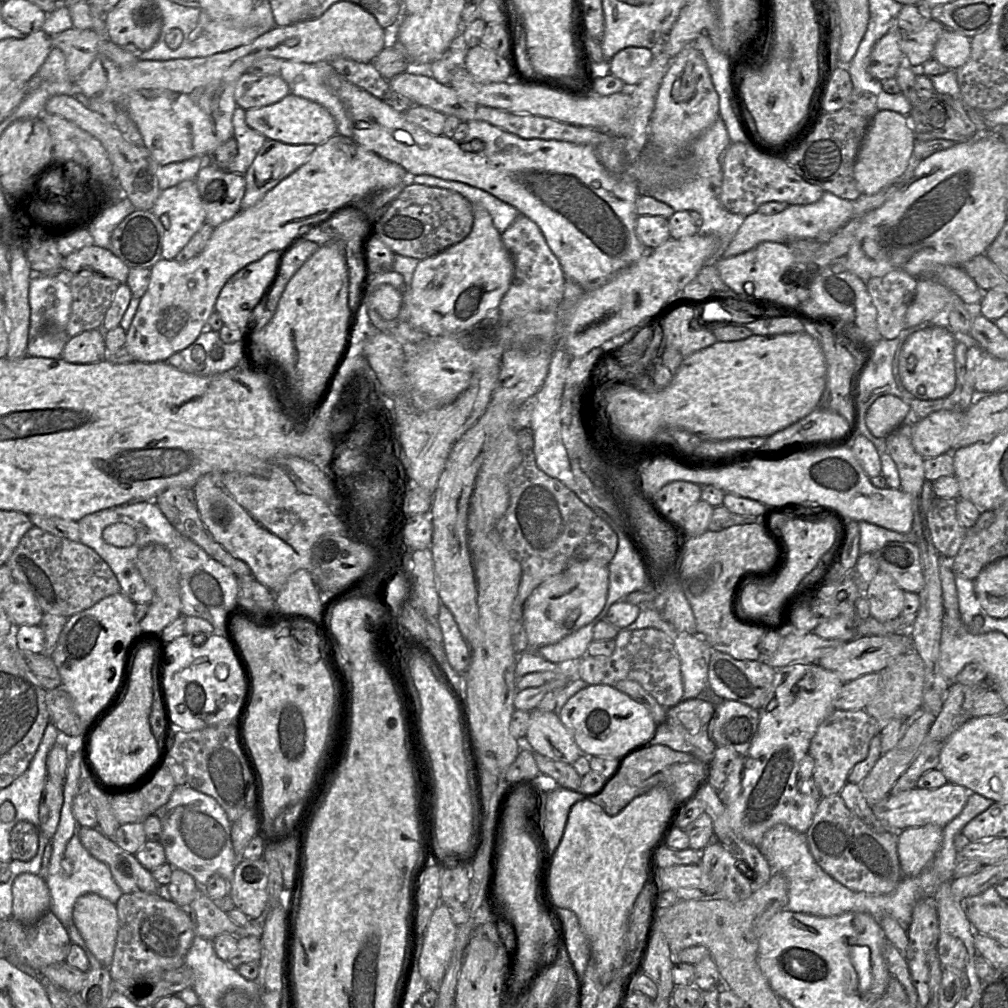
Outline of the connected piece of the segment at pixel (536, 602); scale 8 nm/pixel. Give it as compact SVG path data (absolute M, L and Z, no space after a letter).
M576 560L559 574L537 586L523 606L523 620L530 649L554 644L589 624L603 610L609 585L608 565L595 560Z

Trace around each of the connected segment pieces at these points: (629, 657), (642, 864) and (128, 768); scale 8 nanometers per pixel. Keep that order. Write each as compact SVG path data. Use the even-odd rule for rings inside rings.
M656 628L621 630L615 638L615 649L610 656L583 656L570 664L575 673L589 685L614 686L620 680L639 683L664 707L677 705L683 698L683 680L678 654L671 639Z
M656 785L648 792L635 797L628 803L628 805L614 816L610 816L598 805L592 803L590 800L583 799L576 802L570 809L566 827L561 838L561 841L556 848L554 854L550 859L550 874L548 879L549 897L554 908L566 908L572 910L577 916L579 924L586 935L590 948L592 960L596 964L596 969L600 977L602 984L609 984L616 976L620 975L620 969L622 968L625 959L626 950L626 932L630 913L632 911L635 900L646 886L646 858L649 848L659 837L672 808L672 795L664 785Z
M155 639L139 643L123 701L92 736L90 757L107 783L120 784L135 780L157 757L158 742L151 731L150 714L156 683L152 672L159 649L160 644Z

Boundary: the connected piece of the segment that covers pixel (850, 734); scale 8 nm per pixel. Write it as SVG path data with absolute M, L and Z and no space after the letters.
M836 710L819 725L813 736L808 754L815 761L813 780L822 797L838 795L848 782L851 769L863 761L872 738L880 733L881 725L865 710Z

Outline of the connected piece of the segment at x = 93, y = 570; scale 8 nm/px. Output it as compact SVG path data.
M35 525L21 538L6 565L13 580L31 590L44 614L71 617L103 598L121 592L114 572L92 548L80 541L56 536Z

